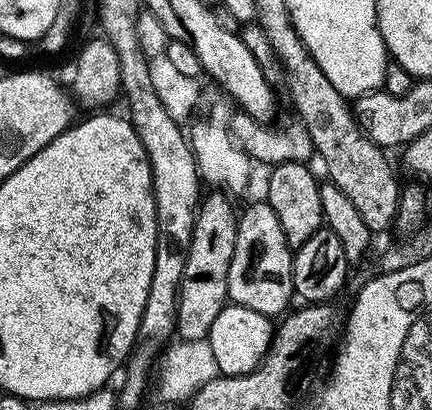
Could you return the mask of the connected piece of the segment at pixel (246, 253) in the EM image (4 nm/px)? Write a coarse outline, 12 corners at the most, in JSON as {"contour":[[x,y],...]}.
{"contour":[[266,200],[236,223],[228,301],[276,319],[293,250]]}

